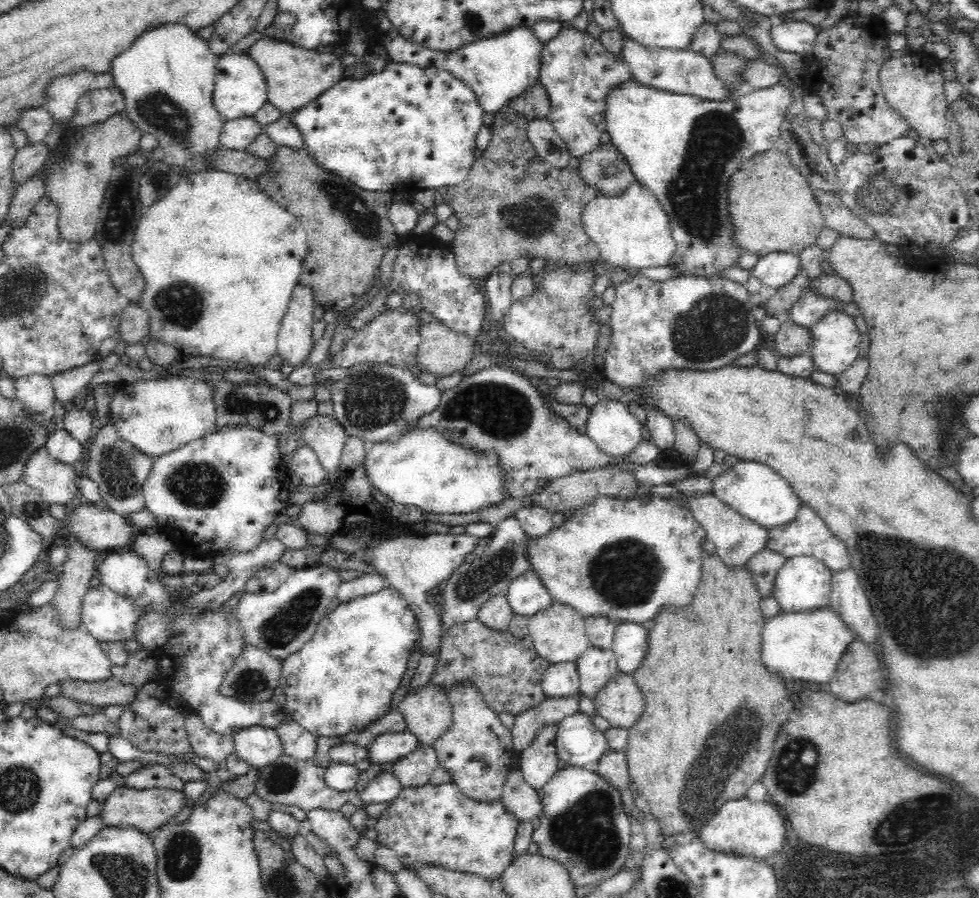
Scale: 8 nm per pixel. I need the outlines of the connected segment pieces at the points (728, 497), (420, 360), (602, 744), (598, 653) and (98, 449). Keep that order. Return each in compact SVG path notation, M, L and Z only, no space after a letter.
M739 461L713 479L711 493L747 519L770 530L788 524L797 515L801 500L790 483L773 468L759 462Z
M428 322L420 327L419 333L417 364L423 372L430 372L436 378L460 372L474 358L471 339L444 324Z
M578 712L557 726L556 752L568 767L589 767L596 771L598 760L608 751L604 732L600 732L591 719Z
M590 647L577 658L579 675L579 695L594 700L596 694L608 684L608 680L619 672L613 656L613 649Z
M112 424L98 425L95 428L94 442L90 449L90 457L83 474L97 484L99 496L104 500L106 508L125 517L130 513L144 510L142 485L152 468L153 458L139 452L133 444L126 442Z

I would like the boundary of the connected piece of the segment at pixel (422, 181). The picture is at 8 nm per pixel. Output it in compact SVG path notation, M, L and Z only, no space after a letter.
M387 62L382 72L370 73L362 79L345 78L340 80L329 91L322 92L317 99L312 100L300 110L288 114L288 117L292 119L292 123L302 133L305 149L314 158L318 167L325 168L326 171L352 182L352 185L358 186L362 190L368 190L368 192L384 190L384 192L393 194L398 193L398 190L402 190L402 193L415 194L427 189L438 190L443 187L454 187L466 180L475 161L474 150L477 148L477 132L481 130L484 124L482 121L484 113L485 109L482 108L480 101L477 99L477 93L473 91L473 88L470 88L469 84L458 79L446 69L422 68L419 65Z

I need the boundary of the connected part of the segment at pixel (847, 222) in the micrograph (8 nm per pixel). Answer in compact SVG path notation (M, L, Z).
M813 190L824 220L824 227L837 232L839 237L871 240L877 239L877 233L852 213L835 193Z

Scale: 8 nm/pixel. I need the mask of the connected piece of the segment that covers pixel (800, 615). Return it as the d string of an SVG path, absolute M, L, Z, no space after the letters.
M829 606L798 612L781 612L765 619L761 634L762 662L772 673L783 676L786 683L804 680L827 689L845 648L857 639L853 631Z

